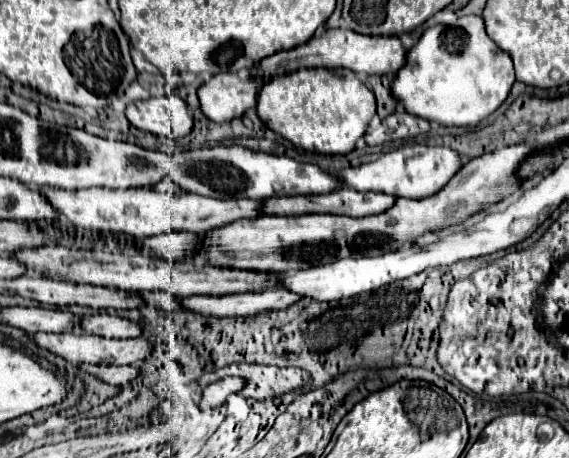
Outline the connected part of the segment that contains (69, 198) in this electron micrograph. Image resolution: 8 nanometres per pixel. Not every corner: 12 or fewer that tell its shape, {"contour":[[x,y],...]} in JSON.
{"contour":[[42,188],[66,222],[136,238],[256,218],[258,200]]}

